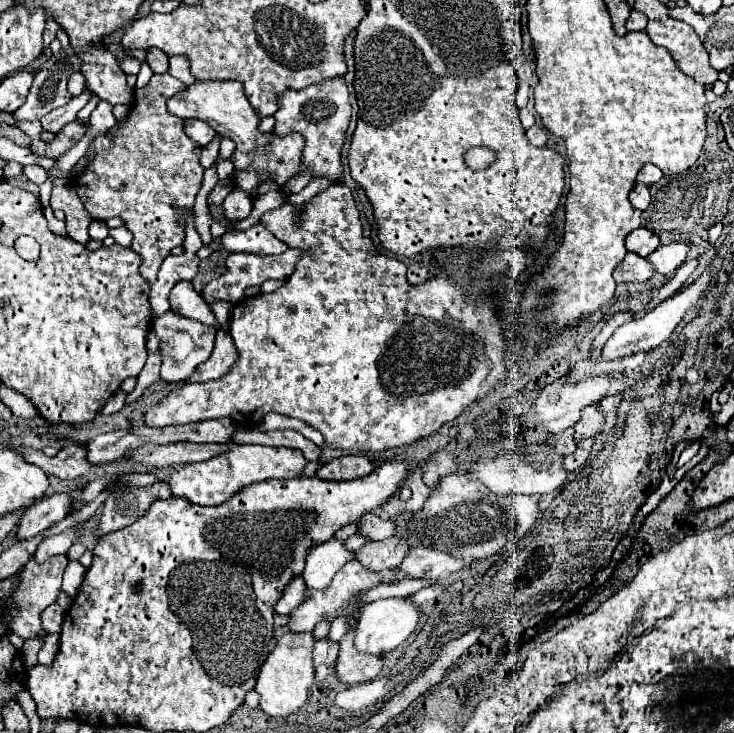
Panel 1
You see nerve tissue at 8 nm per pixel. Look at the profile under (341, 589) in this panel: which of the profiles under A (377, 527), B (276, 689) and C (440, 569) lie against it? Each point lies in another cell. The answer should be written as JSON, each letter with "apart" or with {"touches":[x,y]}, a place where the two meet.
{"A":"apart","B":{"touches":[298,632]},"C":{"touches":[403,572]}}

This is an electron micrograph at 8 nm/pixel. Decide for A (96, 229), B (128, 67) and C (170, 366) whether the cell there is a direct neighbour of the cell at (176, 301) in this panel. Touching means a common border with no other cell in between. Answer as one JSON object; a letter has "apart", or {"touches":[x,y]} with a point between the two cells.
{"A":"apart","B":"apart","C":{"touches":[193,319]}}

